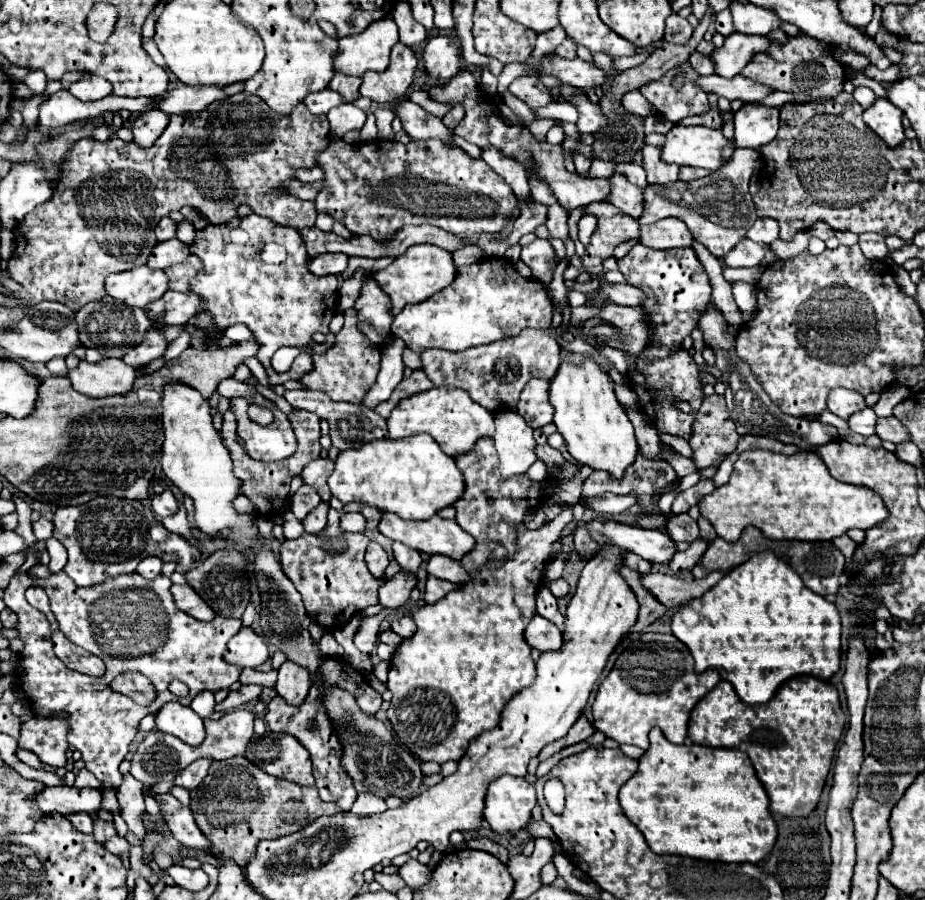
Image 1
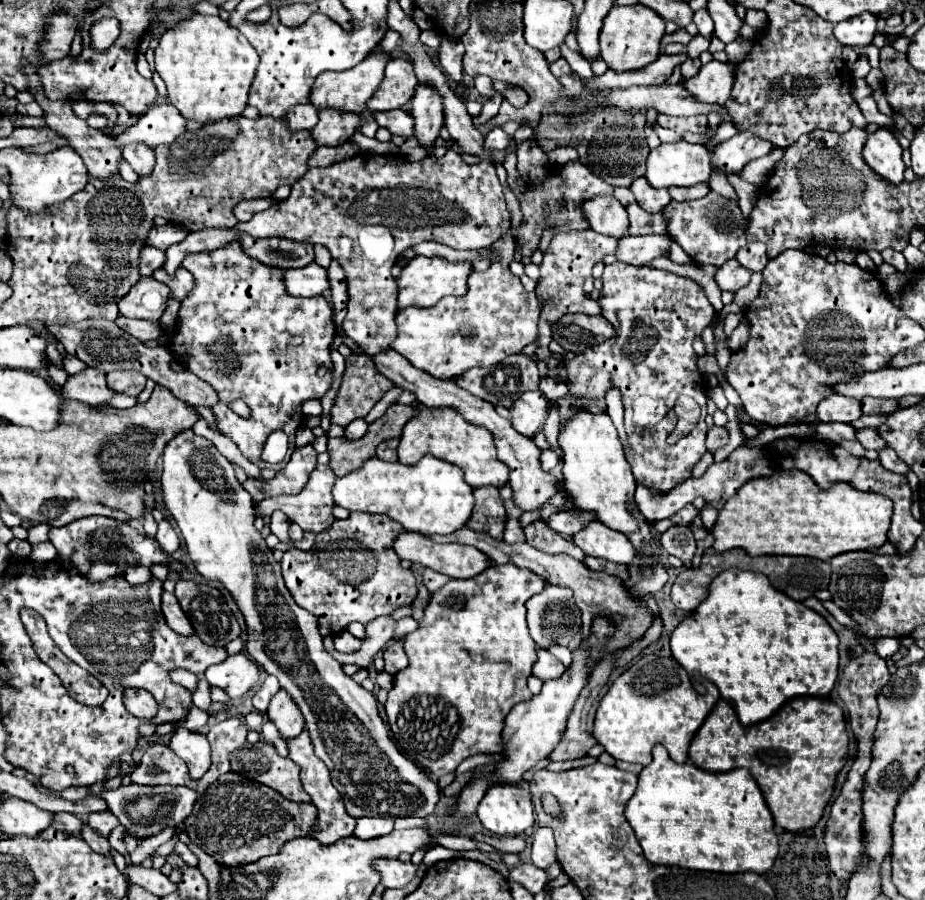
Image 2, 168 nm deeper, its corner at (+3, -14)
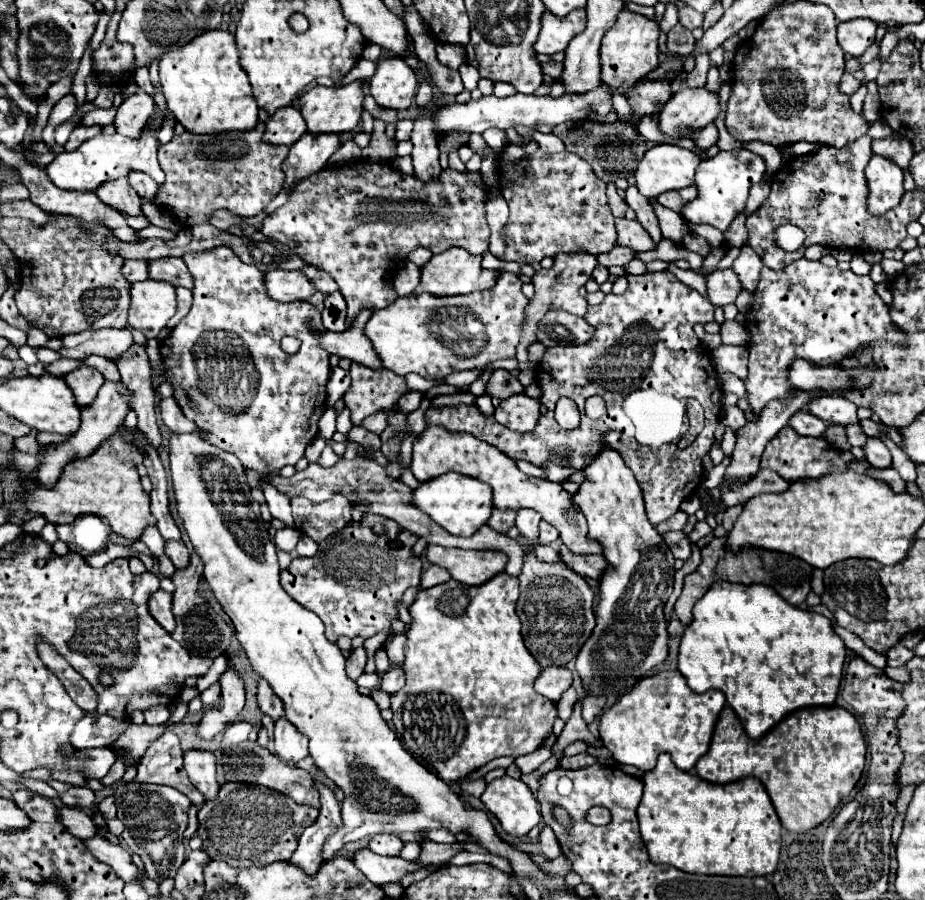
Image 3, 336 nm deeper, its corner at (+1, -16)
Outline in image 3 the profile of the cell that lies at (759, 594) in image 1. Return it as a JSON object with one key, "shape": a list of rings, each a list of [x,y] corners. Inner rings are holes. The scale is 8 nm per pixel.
{"shape":[[[715,582],[693,608],[693,622],[685,628],[679,646],[679,672],[691,690],[704,693],[721,690],[727,704],[739,716],[745,732],[757,740],[795,710],[809,706],[833,706],[843,678],[845,644],[835,634],[831,620],[785,604],[769,586],[749,586]]]}

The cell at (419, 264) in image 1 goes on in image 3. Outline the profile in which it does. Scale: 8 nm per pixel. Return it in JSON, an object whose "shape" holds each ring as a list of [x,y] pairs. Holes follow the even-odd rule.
{"shape":[[[449,248],[437,256],[433,256],[421,268],[421,282],[415,292],[433,292],[435,296],[453,296],[453,294],[471,294],[475,290],[493,288],[501,270],[485,270],[481,266],[483,256],[473,256],[465,248]]]}

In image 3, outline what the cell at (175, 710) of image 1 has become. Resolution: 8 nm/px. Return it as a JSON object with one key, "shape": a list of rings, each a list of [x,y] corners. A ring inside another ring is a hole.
{"shape":[[[189,750],[189,752],[185,752],[183,758],[185,758],[185,770],[189,774],[189,780],[203,794],[205,802],[215,800],[219,794],[219,788],[221,788],[217,782],[215,756],[211,752]]]}

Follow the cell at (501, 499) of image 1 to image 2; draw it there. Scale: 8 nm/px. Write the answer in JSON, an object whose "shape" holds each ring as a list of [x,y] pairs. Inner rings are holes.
{"shape":[[[479,486],[479,488],[473,488],[473,496],[475,496],[475,508],[473,508],[471,518],[467,520],[467,528],[483,532],[495,540],[501,540],[507,514],[503,510],[497,488]]]}

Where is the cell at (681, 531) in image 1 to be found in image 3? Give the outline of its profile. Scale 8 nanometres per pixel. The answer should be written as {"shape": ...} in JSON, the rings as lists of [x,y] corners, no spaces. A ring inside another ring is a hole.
{"shape":[[[665,532],[663,542],[667,544],[667,548],[675,558],[687,560],[691,556],[691,544],[683,532]]]}

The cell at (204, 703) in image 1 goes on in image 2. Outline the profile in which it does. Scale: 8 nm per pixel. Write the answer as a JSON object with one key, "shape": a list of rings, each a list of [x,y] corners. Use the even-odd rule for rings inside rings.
{"shape":[[[201,676],[201,680],[199,680],[199,686],[197,686],[197,690],[193,692],[193,704],[197,706],[197,708],[201,708],[201,710],[209,710],[209,706],[211,706],[211,698],[209,698],[209,682]]]}

